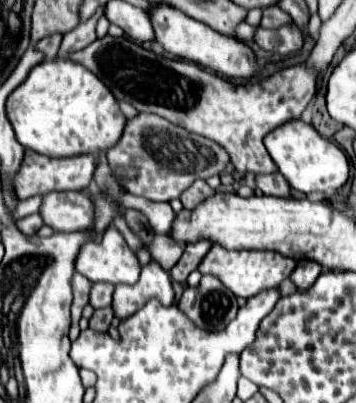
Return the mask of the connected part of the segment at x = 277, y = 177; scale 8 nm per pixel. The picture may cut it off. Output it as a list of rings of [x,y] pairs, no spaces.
[[[280,173],[258,175],[258,177],[256,177],[256,183],[258,183],[258,187],[262,189],[264,195],[274,195],[274,197],[292,197],[292,195],[290,195],[288,181],[286,181]]]

